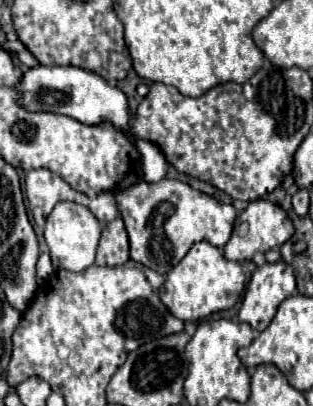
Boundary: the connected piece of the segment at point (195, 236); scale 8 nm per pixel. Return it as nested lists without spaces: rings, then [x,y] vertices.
[[[169,178],[159,180],[157,184],[139,180],[137,184],[115,192],[115,200],[129,236],[131,258],[159,272],[161,276],[165,276],[173,266],[181,262],[193,242],[207,240],[213,246],[223,248],[231,238],[233,222],[237,216],[237,210],[231,204],[219,202],[185,182]]]

